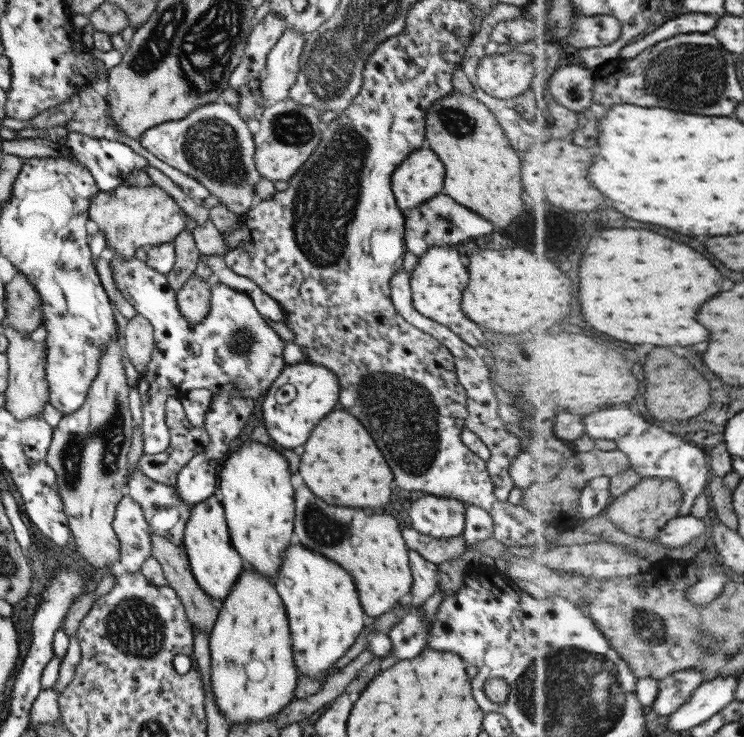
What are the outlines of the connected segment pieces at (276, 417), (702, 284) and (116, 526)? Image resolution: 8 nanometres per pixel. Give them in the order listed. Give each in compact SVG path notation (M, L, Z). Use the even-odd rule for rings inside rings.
M303 360L300 363L284 365L283 370L273 380L273 383L266 391L265 398L261 404L263 426L267 434L283 448L299 451L299 446L307 440L309 430L327 414L331 408L338 404L339 386L335 374L323 365L308 363ZM284 384L291 384L295 388L295 397L287 404L278 404L273 398L276 389Z
M611 228L601 230L589 242L581 266L581 306L585 320L597 330L611 334L631 344L655 344L655 346L691 346L709 340L709 330L697 322L699 308L723 290L723 274L699 254L695 248L671 240L653 230Z
M130 495L121 497L111 526L119 543L118 561L121 566L126 571L139 571L141 563L150 555L150 530Z

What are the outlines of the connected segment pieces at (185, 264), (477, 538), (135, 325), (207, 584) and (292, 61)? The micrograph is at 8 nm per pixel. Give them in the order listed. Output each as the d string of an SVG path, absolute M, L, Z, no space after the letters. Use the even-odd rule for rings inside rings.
M190 231L179 232L172 244L175 261L171 271L166 275L166 280L171 289L178 291L193 274L200 256Z
M473 504L465 505L463 516L464 526L461 535L464 544L475 545L493 537L492 518L483 508Z
M135 314L131 320L128 320L123 332L124 354L133 363L135 370L141 374L146 368L146 364L153 350L153 329L145 318Z
M213 495L190 508L189 520L183 529L182 543L193 578L203 592L218 605L227 596L245 564L231 544L223 507Z
M286 28L267 53L264 64L265 76L258 80L262 103L253 117L258 119L261 111L269 104L288 98L289 89L295 82L299 70L298 58L303 44L303 34Z

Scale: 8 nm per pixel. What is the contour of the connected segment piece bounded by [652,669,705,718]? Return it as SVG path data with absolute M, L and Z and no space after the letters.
M685 669L660 680L660 693L653 710L668 718L689 702L704 682L704 674L699 669Z

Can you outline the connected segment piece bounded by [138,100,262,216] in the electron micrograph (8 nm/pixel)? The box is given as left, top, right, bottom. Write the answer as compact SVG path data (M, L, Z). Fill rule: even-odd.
M220 100L202 104L183 120L169 120L148 128L138 140L149 154L202 184L234 216L242 216L250 209L255 184L262 176L254 165L252 134L234 107Z

